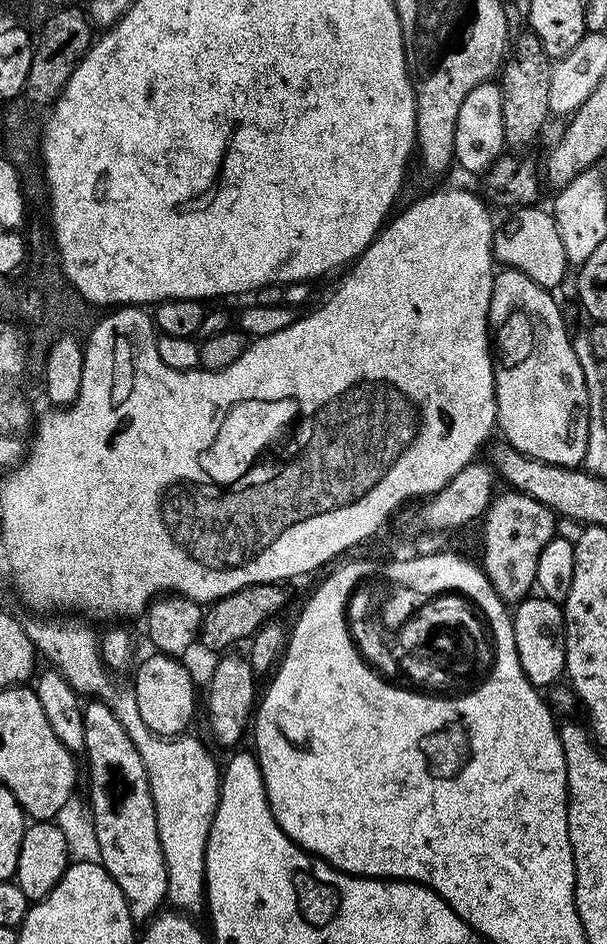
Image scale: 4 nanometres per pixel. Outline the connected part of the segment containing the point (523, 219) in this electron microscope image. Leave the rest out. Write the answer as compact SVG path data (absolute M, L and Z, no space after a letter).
M520 206L517 212L495 229L492 237L492 255L497 265L504 268L517 268L522 274L526 274L538 286L549 290L556 287L564 280L564 275L570 271L568 256L563 249L562 239L555 225L555 218L551 211L544 212L537 206Z

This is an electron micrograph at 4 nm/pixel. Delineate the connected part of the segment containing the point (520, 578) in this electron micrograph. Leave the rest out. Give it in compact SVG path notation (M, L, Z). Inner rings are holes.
M507 490L493 495L482 516L484 529L480 536L484 539L484 560L482 567L488 575L488 581L494 590L506 602L519 602L533 591L536 584L539 555L542 550L557 535L557 513L542 502L519 490Z

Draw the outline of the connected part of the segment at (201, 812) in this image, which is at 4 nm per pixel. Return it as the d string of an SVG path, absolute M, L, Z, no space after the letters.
M128 691L124 692L124 712L120 712L120 721L126 730L126 734L130 734L130 742L134 742L138 754L142 754L142 766L146 766L148 789L154 798L154 810L156 811L156 821L158 822L158 838L160 839L162 854L168 871L167 903L173 909L185 914L203 913L206 908L204 851L208 845L212 819L220 801L221 769L218 764L216 768L216 760L208 753L207 746L202 741L188 736L189 734L174 737L154 734L154 730L150 730L150 726L146 726L146 722L142 722L142 718L138 714L136 696L128 696Z

